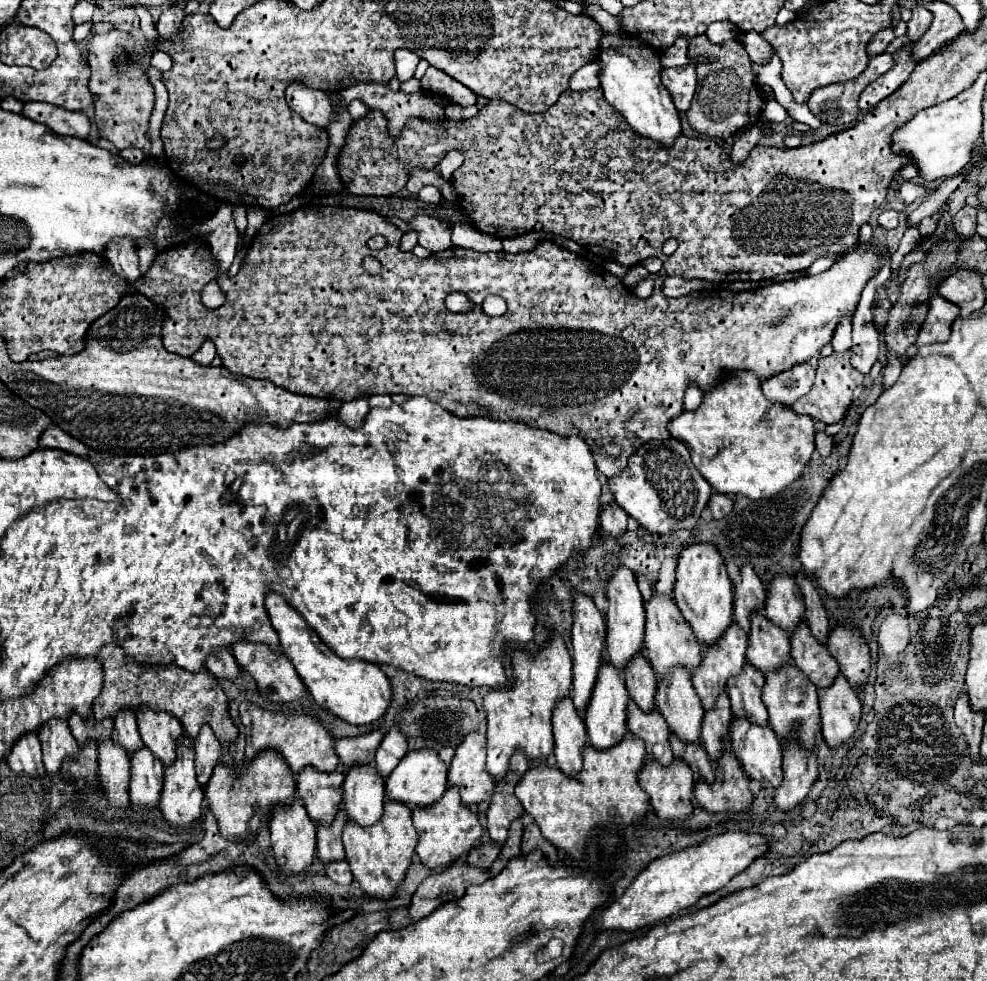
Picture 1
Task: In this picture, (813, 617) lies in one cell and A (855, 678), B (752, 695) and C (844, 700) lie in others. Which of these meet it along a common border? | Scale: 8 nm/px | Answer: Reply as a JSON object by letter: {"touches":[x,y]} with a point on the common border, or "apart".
{"A":{"touches":[828,634]},"B":"apart","C":"apart"}

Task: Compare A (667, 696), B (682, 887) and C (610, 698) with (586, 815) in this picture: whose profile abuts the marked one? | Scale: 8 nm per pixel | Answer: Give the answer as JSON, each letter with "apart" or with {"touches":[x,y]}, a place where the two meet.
{"A":"apart","B":"apart","C":{"touches":[609,747]}}

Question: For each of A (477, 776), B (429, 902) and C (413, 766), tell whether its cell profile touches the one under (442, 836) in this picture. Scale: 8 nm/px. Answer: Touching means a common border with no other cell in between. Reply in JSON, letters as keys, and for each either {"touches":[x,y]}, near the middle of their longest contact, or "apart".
{"A":{"touches":[460,798]},"B":{"touches":[448,866]},"C":{"touches":[434,804]}}

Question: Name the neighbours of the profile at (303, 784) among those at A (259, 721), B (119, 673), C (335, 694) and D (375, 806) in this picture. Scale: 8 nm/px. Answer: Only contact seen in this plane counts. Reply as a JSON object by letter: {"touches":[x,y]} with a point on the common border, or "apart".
{"A":{"touches":[315,769]},"B":"apart","C":"apart","D":{"touches":[341,791]}}

